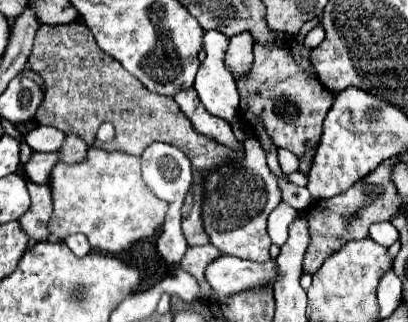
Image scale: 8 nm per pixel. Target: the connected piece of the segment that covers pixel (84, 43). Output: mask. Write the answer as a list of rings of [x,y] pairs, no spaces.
[[[83,23],[69,25],[41,25],[35,35],[35,45],[29,55],[29,67],[45,81],[45,99],[37,109],[35,121],[39,125],[51,125],[61,129],[67,135],[81,137],[91,145],[91,135],[97,133],[97,127],[105,121],[115,125],[117,137],[113,149],[141,155],[143,149],[155,141],[171,143],[179,147],[193,163],[193,177],[197,181],[195,205],[191,215],[183,221],[183,235],[189,245],[199,245],[201,223],[201,179],[211,167],[221,161],[235,161],[243,157],[243,151],[235,153],[223,145],[217,145],[213,139],[207,139],[193,131],[189,119],[173,101],[173,97],[157,95],[149,91],[137,77],[123,69],[119,61],[105,55],[95,43],[93,33]]]

